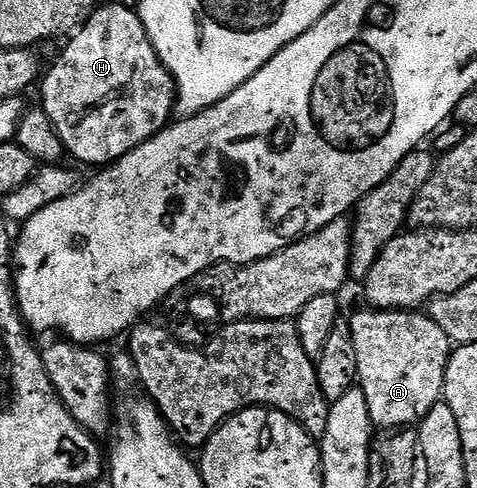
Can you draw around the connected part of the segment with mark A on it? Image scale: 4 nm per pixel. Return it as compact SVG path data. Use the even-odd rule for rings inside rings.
M363 307L360 313L350 314L353 348L357 351L357 388L369 403L369 419L379 431L398 431L418 426L434 405L443 401L445 371L453 352L453 342L430 315L423 311L401 309L373 309Z

